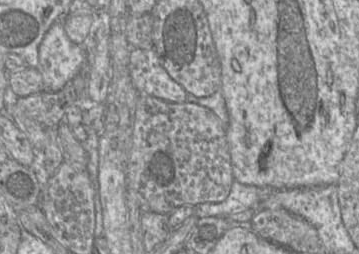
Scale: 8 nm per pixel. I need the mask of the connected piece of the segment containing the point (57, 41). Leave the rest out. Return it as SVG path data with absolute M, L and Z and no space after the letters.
M63 19L57 20L46 32L39 46L39 70L43 77L43 90L57 92L73 79L83 68L85 50L67 35Z

